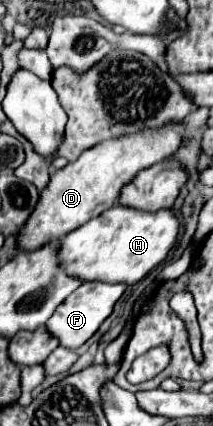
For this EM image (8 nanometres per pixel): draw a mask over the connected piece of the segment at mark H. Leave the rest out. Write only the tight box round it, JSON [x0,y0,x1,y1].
[61,204,181,284]

